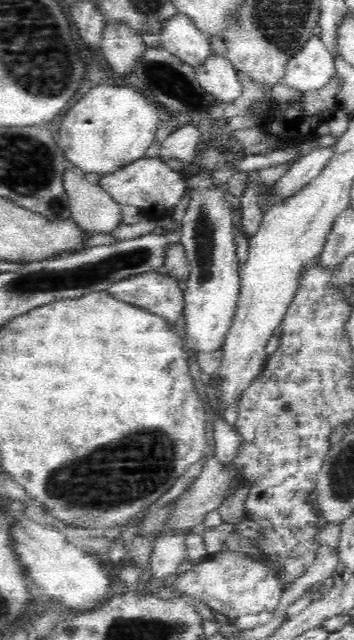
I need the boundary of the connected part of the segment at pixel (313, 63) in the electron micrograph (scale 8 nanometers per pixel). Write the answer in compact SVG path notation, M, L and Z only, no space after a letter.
M311 34L286 61L282 83L302 92L323 87L333 75L332 53L325 42Z

